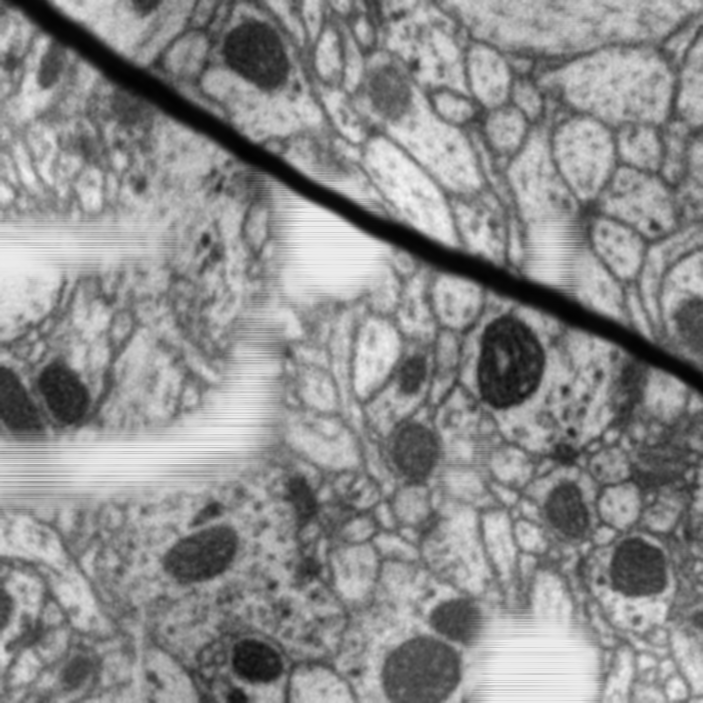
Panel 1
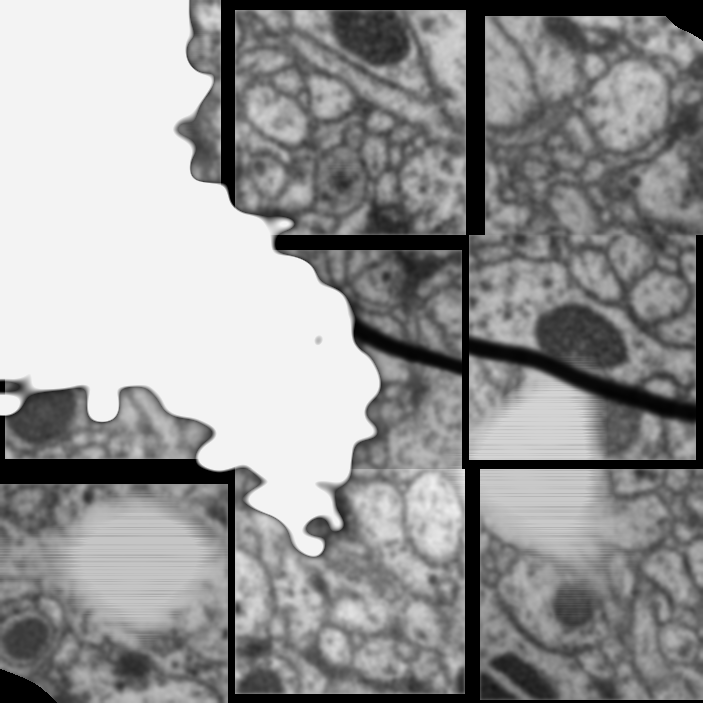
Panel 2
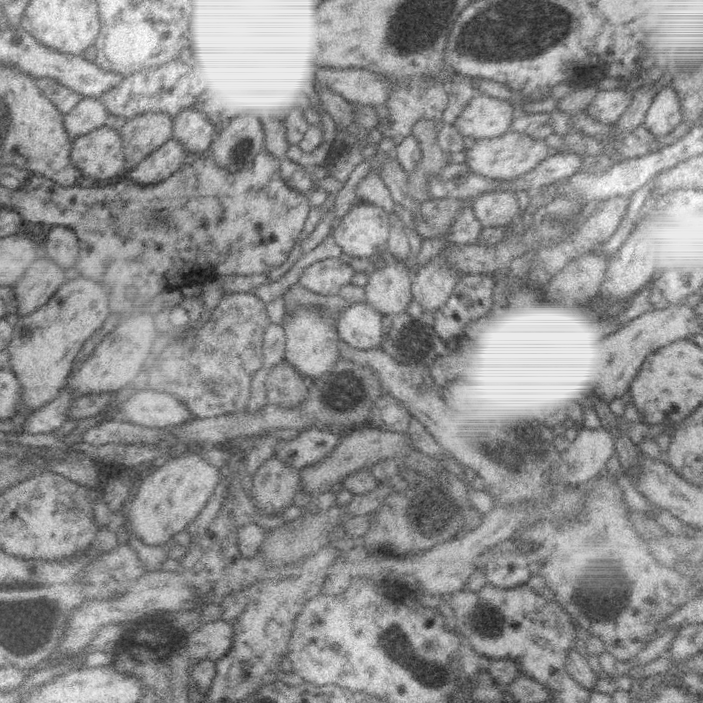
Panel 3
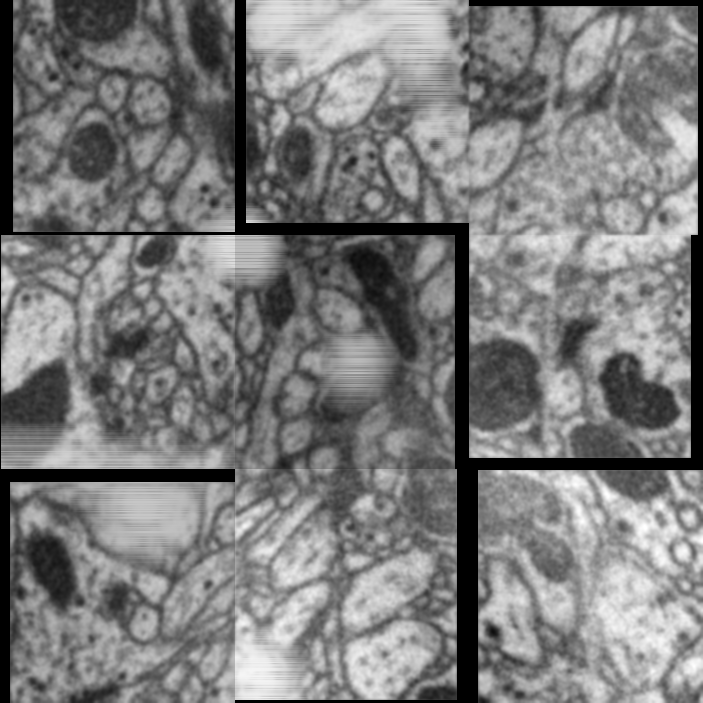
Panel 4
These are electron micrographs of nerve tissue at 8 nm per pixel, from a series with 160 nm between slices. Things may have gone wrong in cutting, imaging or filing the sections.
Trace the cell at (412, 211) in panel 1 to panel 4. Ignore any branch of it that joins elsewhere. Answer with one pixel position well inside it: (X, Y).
(349, 89)

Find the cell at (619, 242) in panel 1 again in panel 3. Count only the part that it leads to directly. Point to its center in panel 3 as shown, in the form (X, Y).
(199, 134)

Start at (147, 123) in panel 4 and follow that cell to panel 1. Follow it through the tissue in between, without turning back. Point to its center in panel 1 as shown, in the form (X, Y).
(587, 152)

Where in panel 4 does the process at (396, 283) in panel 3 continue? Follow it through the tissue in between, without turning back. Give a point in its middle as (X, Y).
(297, 393)

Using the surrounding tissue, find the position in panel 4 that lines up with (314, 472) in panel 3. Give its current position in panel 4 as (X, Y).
(443, 291)

